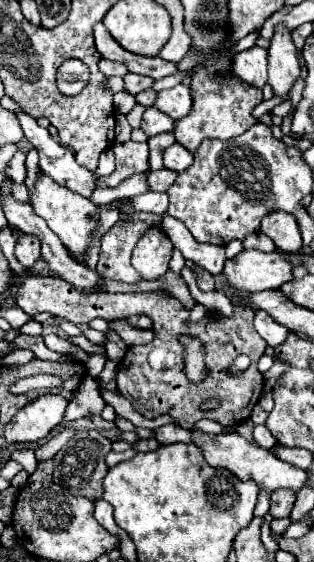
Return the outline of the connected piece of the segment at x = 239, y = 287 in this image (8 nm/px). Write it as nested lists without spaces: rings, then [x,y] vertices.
[[[242,249],[224,265],[226,283],[238,293],[258,293],[278,289],[292,279],[292,265],[280,253]]]

